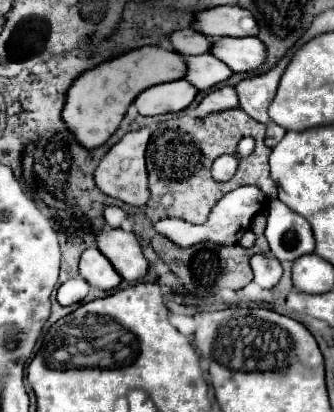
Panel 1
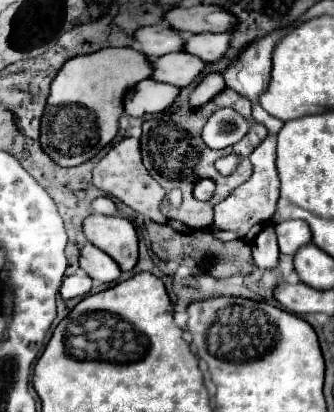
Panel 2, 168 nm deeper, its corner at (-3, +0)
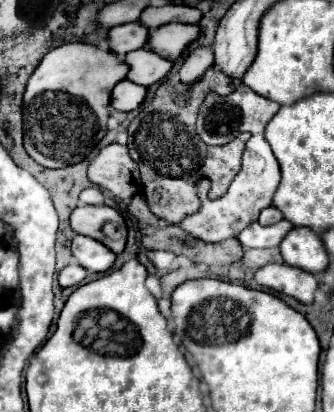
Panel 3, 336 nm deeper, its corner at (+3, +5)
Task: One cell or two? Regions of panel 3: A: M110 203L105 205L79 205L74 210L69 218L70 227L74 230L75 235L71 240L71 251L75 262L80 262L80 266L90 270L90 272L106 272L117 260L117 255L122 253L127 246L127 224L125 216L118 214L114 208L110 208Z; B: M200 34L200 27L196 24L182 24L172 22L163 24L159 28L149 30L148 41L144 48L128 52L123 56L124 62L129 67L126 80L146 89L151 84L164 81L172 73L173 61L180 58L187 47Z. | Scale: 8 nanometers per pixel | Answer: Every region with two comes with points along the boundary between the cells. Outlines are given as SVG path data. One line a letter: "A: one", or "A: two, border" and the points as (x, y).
A: two, border (75, 234), (79, 233), (98, 239), (116, 255)
B: two, border (145, 48), (159, 55), (172, 61)

